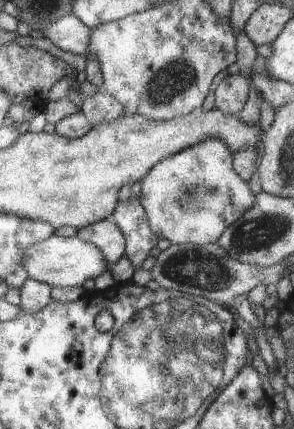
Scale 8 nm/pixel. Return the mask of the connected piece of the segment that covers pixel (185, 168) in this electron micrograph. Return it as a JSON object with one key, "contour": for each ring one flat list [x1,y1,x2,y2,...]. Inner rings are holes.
{"contour":[[205,138,171,157,155,162,141,180,138,197,151,232,170,243,215,243,227,226,253,204,253,194,231,168,231,150,219,138]]}

